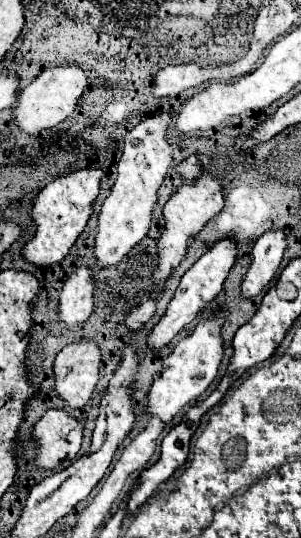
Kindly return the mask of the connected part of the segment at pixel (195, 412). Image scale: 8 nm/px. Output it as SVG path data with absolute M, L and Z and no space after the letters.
M213 393L213 395L209 395L205 401L199 401L197 405L193 405L193 407L187 411L187 415L183 417L183 421L181 421L177 427L173 427L173 429L169 431L169 435L162 441L159 461L157 461L151 469L147 469L147 471L141 473L139 485L135 485L133 491L131 491L131 499L129 499L129 503L127 503L129 513L135 513L135 511L151 497L151 493L157 489L157 485L163 483L165 479L169 479L169 477L173 475L173 471L175 471L177 467L181 467L181 465L187 461L191 435L193 435L193 433L197 431L197 427L201 425L201 417L203 417L219 399L221 399L221 393Z

